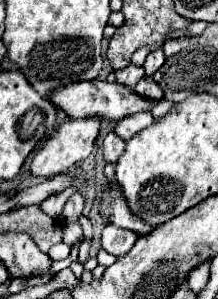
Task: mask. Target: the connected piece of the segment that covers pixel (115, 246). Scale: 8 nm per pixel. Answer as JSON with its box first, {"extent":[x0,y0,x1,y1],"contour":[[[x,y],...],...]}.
{"extent":[101,226,137,258],"contour":[[[105,226],[105,230],[103,230],[103,238],[101,238],[101,246],[109,252],[109,254],[113,254],[113,256],[117,256],[117,258],[121,258],[121,256],[125,256],[131,248],[133,248],[133,244],[137,242],[137,234],[133,234],[131,230],[121,230],[121,228],[117,228],[117,226]]]}

